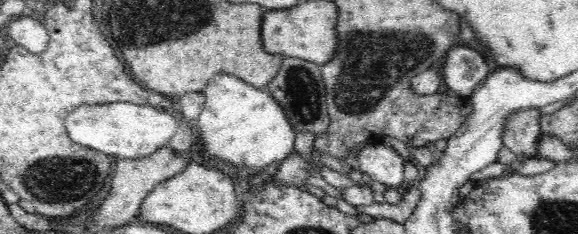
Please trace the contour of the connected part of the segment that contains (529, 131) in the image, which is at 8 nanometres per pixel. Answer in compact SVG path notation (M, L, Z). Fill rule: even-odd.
M530 108L521 110L507 119L502 132L503 146L517 155L534 156L541 135L540 118L542 118L540 110Z

